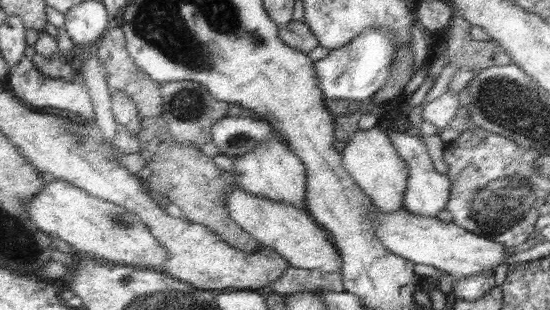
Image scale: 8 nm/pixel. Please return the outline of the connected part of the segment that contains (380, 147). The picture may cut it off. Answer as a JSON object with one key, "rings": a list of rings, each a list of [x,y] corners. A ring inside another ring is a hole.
{"rings":[[[379,127],[358,131],[345,142],[347,146],[341,152],[341,156],[345,162],[345,168],[351,175],[351,178],[361,187],[361,190],[365,191],[365,194],[369,195],[371,202],[374,206],[378,207],[381,212],[397,212],[403,204],[404,194],[406,191],[409,169],[407,163],[399,157],[399,154],[395,152],[391,140],[389,140],[389,135]]]}

